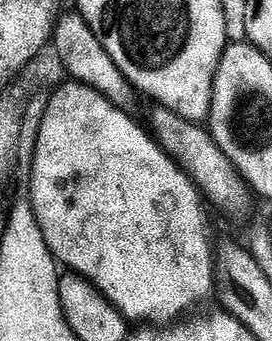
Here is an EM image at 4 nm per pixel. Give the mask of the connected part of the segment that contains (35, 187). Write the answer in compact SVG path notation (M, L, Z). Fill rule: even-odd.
M73 80L58 86L50 95L39 130L28 177L28 197L48 248L63 267L87 278L127 319L147 318L150 324L166 324L177 319L177 314L197 298L209 290L211 293L212 246L210 250L206 243L202 202L194 183L130 118L127 111L116 108L92 88Z

